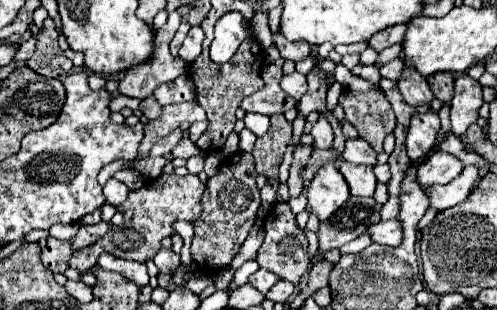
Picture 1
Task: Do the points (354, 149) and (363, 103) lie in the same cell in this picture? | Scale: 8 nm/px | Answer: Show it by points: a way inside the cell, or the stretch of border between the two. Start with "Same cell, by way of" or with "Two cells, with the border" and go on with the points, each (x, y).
Two cells, with the border (359, 137), (367, 140), (367, 142), (373, 147), (373, 150), (375, 150), (376, 153), (378, 153)

